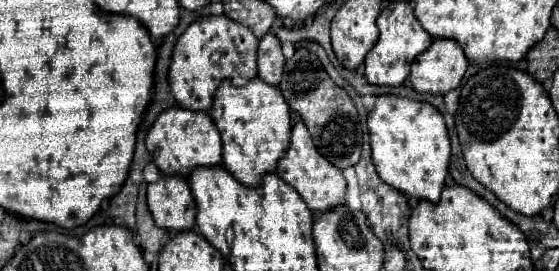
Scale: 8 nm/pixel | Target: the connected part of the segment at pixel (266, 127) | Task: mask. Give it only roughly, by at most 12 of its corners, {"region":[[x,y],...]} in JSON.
{"region":[[260,77],[224,79],[210,117],[222,165],[258,185],[288,149],[290,109]]}

